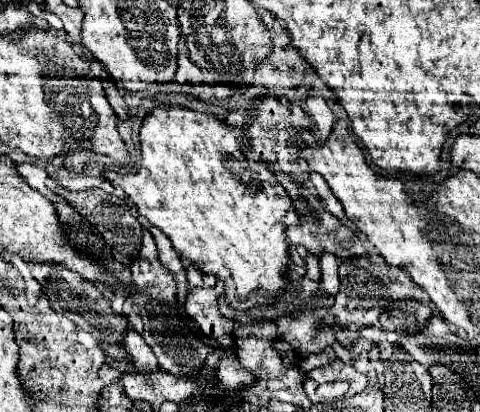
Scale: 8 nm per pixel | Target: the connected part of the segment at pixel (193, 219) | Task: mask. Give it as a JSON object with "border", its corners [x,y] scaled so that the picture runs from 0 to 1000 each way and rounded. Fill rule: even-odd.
{"border":[[[323,248],[315,277],[298,286],[290,335],[294,408],[273,422],[215,413],[215,427],[256,456],[285,500],[290,519],[327,549],[360,587],[369,612],[398,636],[415,636],[423,660],[469,680],[469,718],[485,748],[515,752],[540,738],[565,738],[565,714],[594,694],[602,660],[594,549],[619,544],[623,534],[606,481],[577,442],[573,422],[560,417],[560,403],[544,388],[515,388],[460,369],[460,291],[444,277],[406,272],[348,248]]]}

